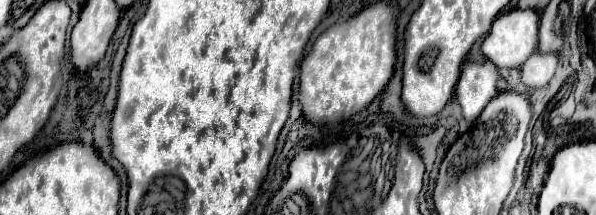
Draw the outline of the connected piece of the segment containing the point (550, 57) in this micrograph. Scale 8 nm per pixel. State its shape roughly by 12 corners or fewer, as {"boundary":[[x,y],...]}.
{"boundary":[[534,52],[522,64],[522,82],[542,88],[554,76],[556,54]]}

